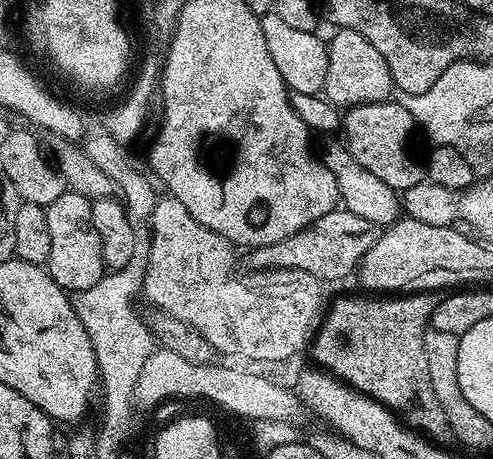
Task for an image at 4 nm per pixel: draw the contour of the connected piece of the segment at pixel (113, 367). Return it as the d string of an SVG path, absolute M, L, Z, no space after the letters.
M104 128L87 131L82 140L86 154L93 159L94 166L102 170L117 188L127 210L130 226L133 227L133 255L127 266L105 273L88 290L77 292L71 299L75 312L87 330L92 349L95 352L100 384L104 386L104 404L110 410L132 410L133 392L138 375L146 364L146 358L155 351L156 340L151 330L132 308L130 296L138 296L144 287L146 270L149 268L150 246L152 245L152 221L154 206L158 199L151 177L142 174L127 160L127 154Z

